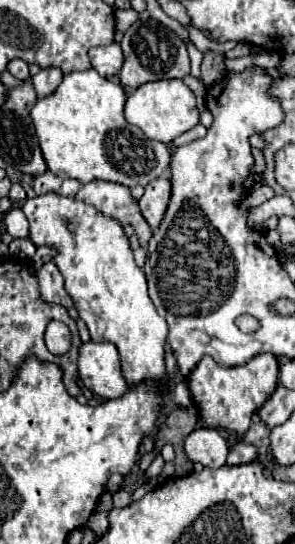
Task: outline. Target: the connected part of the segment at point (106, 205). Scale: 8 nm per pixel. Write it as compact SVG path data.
M91 181L85 183L73 199L93 205L99 213L113 217L115 221L121 221L123 227L131 225L135 229L139 245L147 249L153 231L149 229L149 223L143 219L139 211L139 203L133 199L129 187L109 181Z

